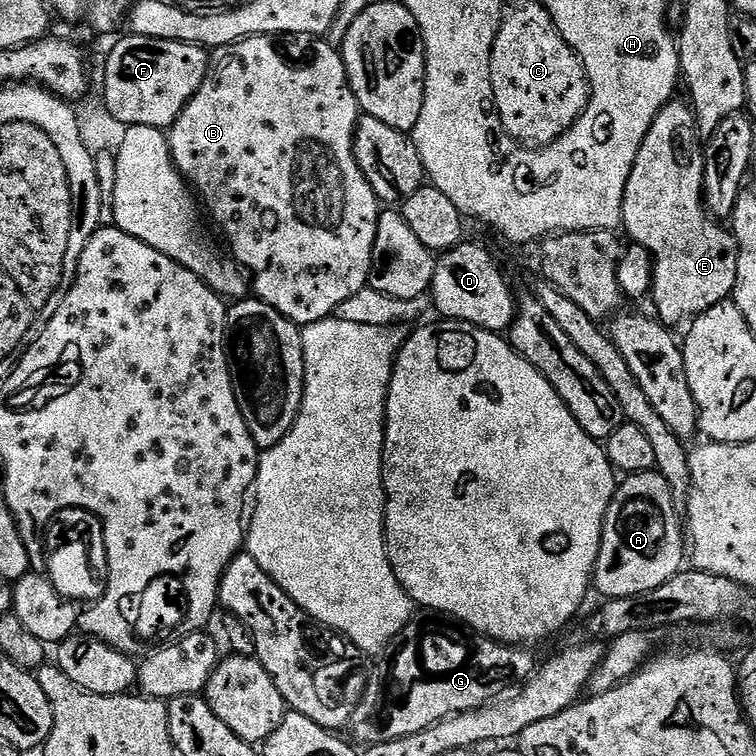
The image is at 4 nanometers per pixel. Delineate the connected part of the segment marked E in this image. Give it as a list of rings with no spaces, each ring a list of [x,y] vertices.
[[[680,98],[669,100],[668,105],[654,118],[654,122],[650,126],[650,130],[638,150],[638,158],[630,170],[630,178],[626,182],[624,214],[622,217],[623,231],[628,231],[629,237],[627,239],[631,243],[646,246],[648,251],[652,253],[654,278],[652,279],[650,300],[656,303],[657,313],[655,312],[655,315],[658,317],[660,323],[669,326],[677,326],[676,324],[680,323],[683,325],[685,323],[684,316],[688,316],[687,318],[701,316],[703,312],[710,310],[710,306],[718,306],[723,300],[729,299],[736,285],[736,279],[738,278],[738,258],[740,257],[740,251],[736,245],[735,238],[732,237],[731,231],[723,223],[711,219],[708,215],[708,209],[704,206],[704,144],[702,143],[702,133],[696,126],[696,118],[691,103],[685,102],[684,100],[683,102],[680,101]]]

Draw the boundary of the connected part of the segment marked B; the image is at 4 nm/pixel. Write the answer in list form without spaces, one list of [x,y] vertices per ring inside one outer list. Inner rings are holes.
[[[251,36],[245,40],[237,40],[230,46],[222,46],[211,53],[208,76],[170,129],[168,144],[172,148],[176,169],[184,175],[185,180],[199,193],[202,200],[204,195],[203,203],[206,205],[207,215],[209,212],[216,219],[217,226],[224,231],[231,255],[236,257],[236,261],[252,278],[255,295],[274,306],[274,310],[281,312],[287,320],[294,321],[297,326],[329,319],[342,302],[369,287],[368,275],[374,254],[374,234],[378,234],[382,201],[374,194],[370,182],[366,182],[354,158],[354,134],[356,122],[361,115],[356,95],[348,84],[343,55],[328,43],[327,39],[315,36]]]

